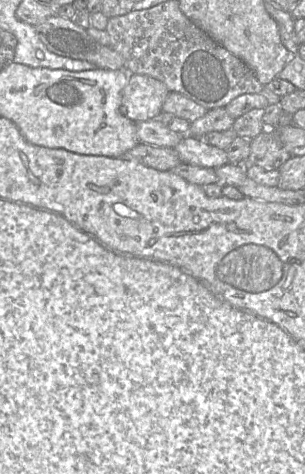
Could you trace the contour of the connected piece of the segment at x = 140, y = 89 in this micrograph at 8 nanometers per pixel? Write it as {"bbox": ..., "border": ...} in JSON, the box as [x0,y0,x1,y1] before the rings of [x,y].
{"bbox":[120,74,169,123],"border":[[[129,74],[120,112],[136,123],[158,118],[169,92],[162,81],[152,76]]]}

